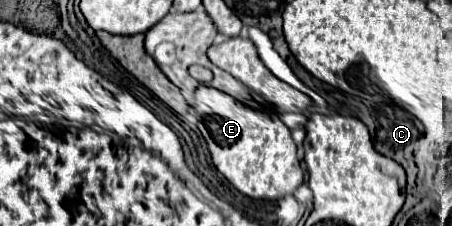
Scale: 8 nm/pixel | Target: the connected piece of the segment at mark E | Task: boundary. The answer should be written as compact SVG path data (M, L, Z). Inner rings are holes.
M200 85L196 89L198 129L204 135L216 169L244 195L252 199L282 199L292 195L304 181L304 171L298 161L298 149L290 129L278 115L250 109L230 95Z

